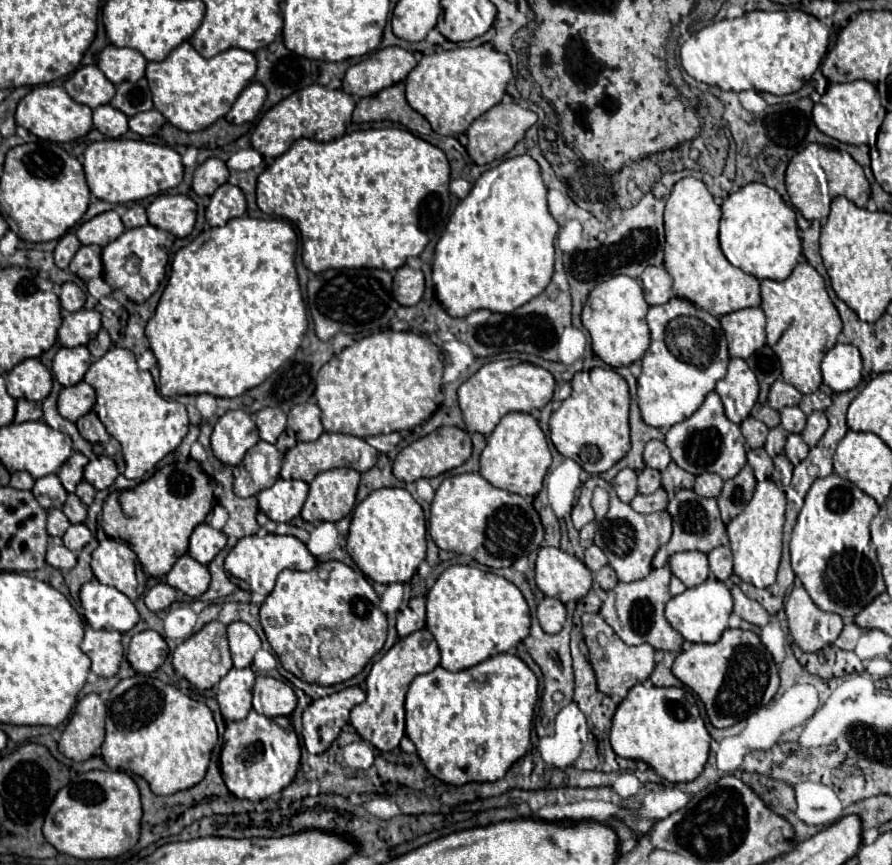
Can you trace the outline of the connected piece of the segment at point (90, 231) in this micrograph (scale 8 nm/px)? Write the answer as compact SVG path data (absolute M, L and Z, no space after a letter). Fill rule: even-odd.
M107 211L107 213L93 217L87 223L81 223L77 227L75 235L83 245L105 247L107 243L115 241L115 237L119 237L123 231L125 231L125 227L123 227L119 215L115 211Z

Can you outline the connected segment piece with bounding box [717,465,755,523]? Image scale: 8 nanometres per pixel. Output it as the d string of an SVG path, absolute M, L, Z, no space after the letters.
M745 465L733 479L725 481L721 495L717 497L721 519L729 523L733 517L737 517L751 501L753 491L755 491L755 475L753 475L753 469Z

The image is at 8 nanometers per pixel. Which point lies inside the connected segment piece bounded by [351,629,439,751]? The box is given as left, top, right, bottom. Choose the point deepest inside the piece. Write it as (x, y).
(380, 720)

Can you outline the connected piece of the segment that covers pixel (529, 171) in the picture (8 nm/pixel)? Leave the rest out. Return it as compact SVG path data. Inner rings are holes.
M511 157L485 171L469 195L455 207L441 239L435 245L433 285L435 295L451 317L467 317L471 311L487 309L493 313L511 313L533 297L541 295L553 275L553 239L559 225L547 209L547 189L539 165L527 157Z

